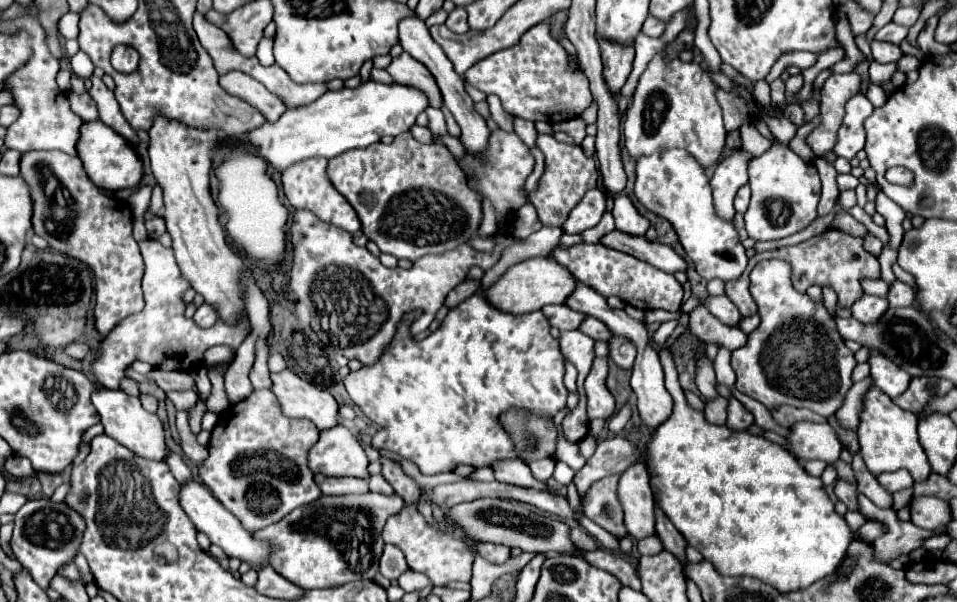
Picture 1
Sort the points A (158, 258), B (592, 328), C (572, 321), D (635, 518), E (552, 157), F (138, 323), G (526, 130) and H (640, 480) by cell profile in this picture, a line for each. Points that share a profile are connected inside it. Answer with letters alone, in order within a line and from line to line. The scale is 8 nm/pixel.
A F
B
C
D H
E
G

